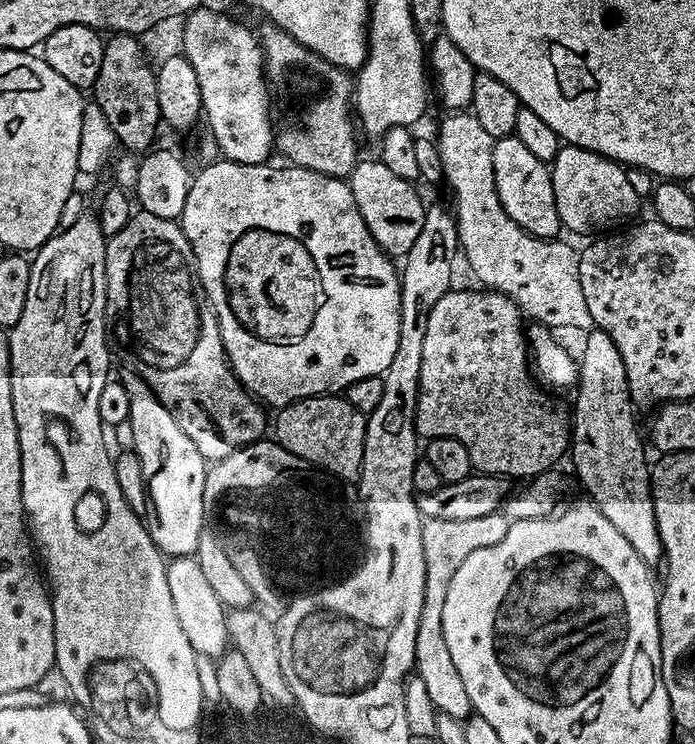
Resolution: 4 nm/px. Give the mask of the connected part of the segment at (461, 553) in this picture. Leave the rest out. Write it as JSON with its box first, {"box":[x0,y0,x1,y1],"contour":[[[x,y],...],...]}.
{"box":[414,511,509,722],"contour":[[[503,511],[485,514],[483,518],[430,518],[422,523],[422,562],[426,562],[426,590],[422,594],[422,618],[418,618],[418,634],[414,642],[414,672],[426,685],[426,694],[430,694],[430,702],[434,702],[437,713],[450,714],[450,718],[461,722],[473,715],[473,710],[470,694],[466,694],[466,686],[454,667],[454,658],[450,658],[446,634],[442,634],[446,590],[450,590],[450,581],[458,571],[458,566],[462,566],[462,562],[466,562],[474,550],[494,546],[494,542],[502,542],[502,538],[506,538],[509,523]]]}

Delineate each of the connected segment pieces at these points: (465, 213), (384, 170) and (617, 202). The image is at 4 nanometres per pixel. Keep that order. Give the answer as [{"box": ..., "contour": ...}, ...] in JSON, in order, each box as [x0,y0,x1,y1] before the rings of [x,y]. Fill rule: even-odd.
[{"box":[434,111,593,330],"contour":[[[449,111],[447,113],[448,117],[440,124],[440,129],[434,133],[434,139],[436,141],[436,149],[440,155],[440,161],[442,162],[442,170],[444,171],[444,180],[446,184],[452,187],[452,196],[456,199],[456,204],[454,203],[454,215],[456,218],[456,235],[458,237],[458,248],[462,253],[462,260],[468,263],[468,268],[481,280],[483,287],[485,289],[500,292],[504,296],[508,296],[512,301],[520,308],[521,313],[529,321],[544,324],[546,327],[553,330],[561,330],[560,328],[584,328],[583,330],[588,330],[593,327],[592,319],[590,318],[590,310],[586,307],[586,298],[582,294],[582,282],[578,278],[578,262],[580,261],[577,249],[571,248],[568,244],[563,244],[563,239],[557,238],[555,240],[543,240],[537,236],[532,236],[529,232],[522,230],[516,222],[514,222],[506,210],[502,210],[502,204],[498,202],[498,192],[494,186],[494,150],[493,139],[490,134],[486,134],[486,130],[480,123],[478,123],[478,118],[472,116],[471,111]]]},{"box":[347,158,426,258],"contour":[[[379,158],[357,159],[356,165],[352,167],[352,175],[347,177],[347,182],[352,187],[354,202],[362,214],[370,234],[378,242],[378,246],[393,258],[404,257],[410,250],[410,246],[414,246],[414,241],[422,230],[422,218],[426,204],[425,201],[420,201],[420,196],[416,193],[417,185],[406,178],[398,178],[398,174],[394,174],[394,170],[390,170],[390,166],[386,166]]]},{"box":[550,144,642,237],"contour":[[[564,144],[560,153],[550,162],[550,167],[558,218],[567,231],[569,228],[580,236],[588,237],[611,233],[627,225],[642,204],[642,197],[634,190],[634,186],[630,186],[625,165],[599,156],[597,152]]]}]

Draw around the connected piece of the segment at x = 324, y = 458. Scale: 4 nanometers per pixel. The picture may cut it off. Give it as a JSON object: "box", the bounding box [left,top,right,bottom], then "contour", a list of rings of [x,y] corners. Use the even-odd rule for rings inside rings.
{"box":[276,395,368,482],"contour":[[[343,395],[307,396],[295,404],[283,405],[277,412],[280,413],[276,416],[276,443],[290,450],[290,454],[345,482],[359,477],[368,421],[365,413],[354,410]]]}

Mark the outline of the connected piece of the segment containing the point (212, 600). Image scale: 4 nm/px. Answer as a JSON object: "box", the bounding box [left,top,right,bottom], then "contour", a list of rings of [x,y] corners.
{"box":[166,556,229,659],"contour":[[[195,556],[172,558],[166,564],[166,582],[170,585],[170,598],[174,602],[174,610],[178,622],[190,641],[191,648],[200,655],[208,655],[217,659],[229,647],[229,635],[226,624],[227,611],[214,594],[214,590],[206,583],[202,575],[202,566]]]}

